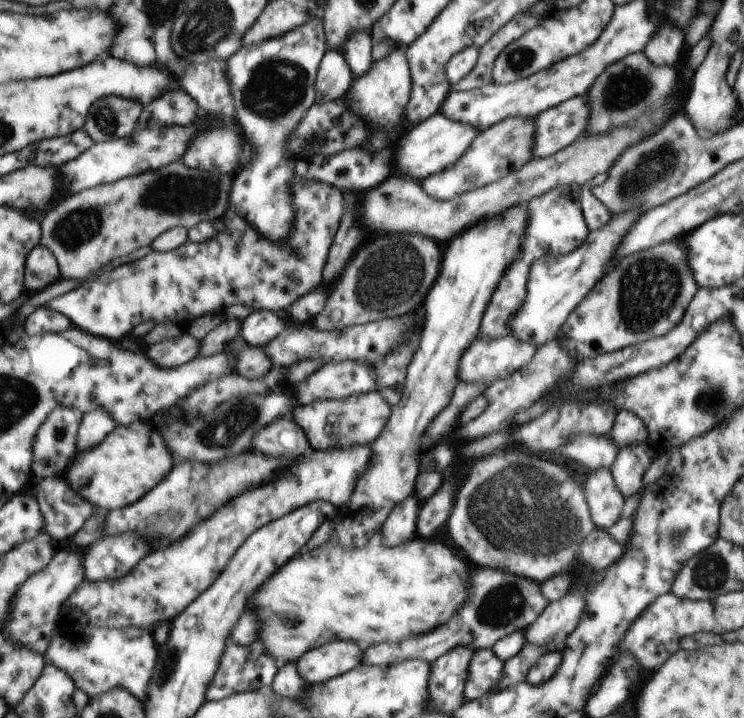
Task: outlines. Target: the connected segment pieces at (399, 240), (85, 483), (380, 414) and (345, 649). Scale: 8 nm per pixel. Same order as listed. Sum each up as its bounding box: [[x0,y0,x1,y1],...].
[[313,234,440,331],[65,421,176,511],[291,391,392,450],[297,642,362,684]]

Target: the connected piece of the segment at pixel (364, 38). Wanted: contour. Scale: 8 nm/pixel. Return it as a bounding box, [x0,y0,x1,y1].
[342,32,374,80]

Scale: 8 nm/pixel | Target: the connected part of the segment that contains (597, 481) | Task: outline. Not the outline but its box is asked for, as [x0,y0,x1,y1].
[584,468,625,530]

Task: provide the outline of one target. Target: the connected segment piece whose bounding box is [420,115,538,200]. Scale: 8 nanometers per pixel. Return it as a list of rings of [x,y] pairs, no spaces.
[[[536,115],[528,116],[528,118],[512,116],[509,119],[501,120],[500,123],[481,131],[481,134],[474,139],[472,146],[457,160],[454,167],[420,181],[422,190],[426,190],[426,194],[430,194],[438,200],[450,200],[468,190],[488,186],[488,184],[508,176],[511,172],[520,170],[533,159],[537,148],[537,134]]]

